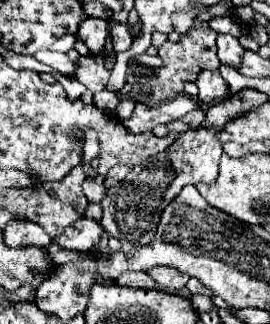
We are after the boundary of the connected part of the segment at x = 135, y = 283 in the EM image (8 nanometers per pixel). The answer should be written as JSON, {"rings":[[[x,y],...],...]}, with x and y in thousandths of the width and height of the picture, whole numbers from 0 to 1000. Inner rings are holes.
{"rings":[[[519,836],[519,843],[467,843],[459,855],[444,855],[444,867],[430,867],[444,880],[474,880],[474,886],[533,886],[533,892],[563,892],[578,886],[570,867],[548,855],[541,836]]]}

